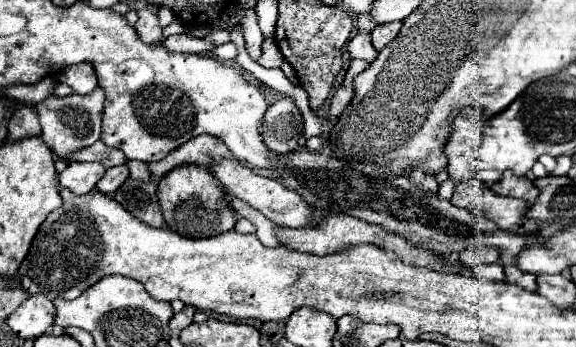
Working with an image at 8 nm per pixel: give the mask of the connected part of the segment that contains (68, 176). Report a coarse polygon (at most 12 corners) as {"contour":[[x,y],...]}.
{"contour":[[71,162],[57,176],[73,194],[87,194],[103,178],[99,162]]}

